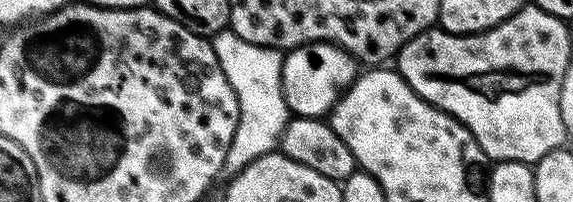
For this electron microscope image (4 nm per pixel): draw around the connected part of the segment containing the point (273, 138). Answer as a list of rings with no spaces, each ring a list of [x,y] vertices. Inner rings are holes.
[[[230,31],[216,33],[213,44],[221,71],[225,71],[225,79],[229,79],[239,104],[237,131],[229,143],[223,164],[223,173],[234,175],[253,163],[253,159],[272,152],[280,144],[283,129],[289,120],[289,110],[282,91],[284,54],[277,49],[249,43]]]

